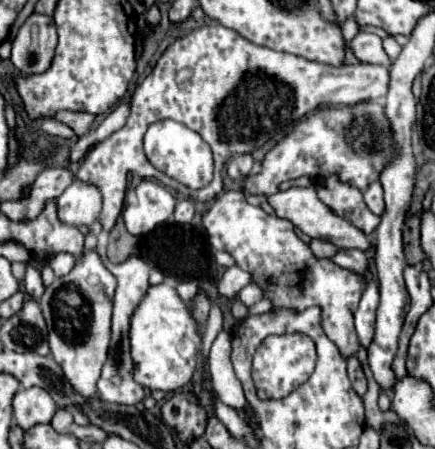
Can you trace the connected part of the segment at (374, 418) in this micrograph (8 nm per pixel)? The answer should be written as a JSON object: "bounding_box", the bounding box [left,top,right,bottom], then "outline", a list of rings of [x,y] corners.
{"bounding_box":[358,345,400,429],"outline":[[[360,345],[358,349],[358,359],[362,363],[362,369],[366,373],[366,379],[368,379],[368,391],[366,395],[362,397],[364,399],[364,409],[366,409],[366,425],[372,427],[372,429],[380,429],[382,423],[400,423],[398,416],[392,411],[380,411],[378,407],[378,395],[380,395],[380,387],[376,383],[376,379],[372,377],[372,371],[368,367],[368,357],[366,357],[366,347]]]}

